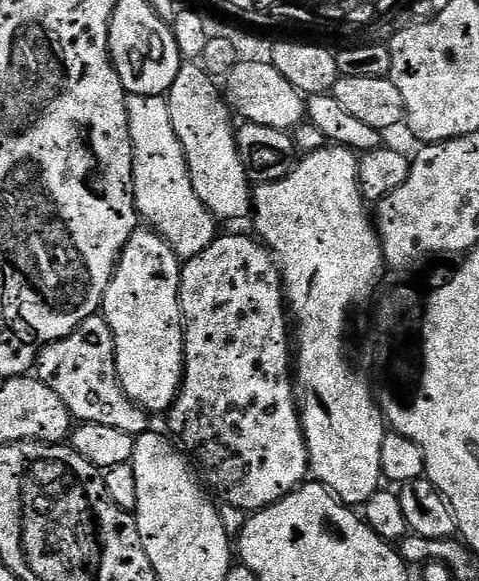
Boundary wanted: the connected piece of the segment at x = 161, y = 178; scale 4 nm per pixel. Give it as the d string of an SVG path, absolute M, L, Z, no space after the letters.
M128 96L127 114L133 147L135 212L175 252L176 257L186 259L201 255L201 251L216 239L217 219L193 191L185 151L177 139L173 119L169 119L166 96Z

